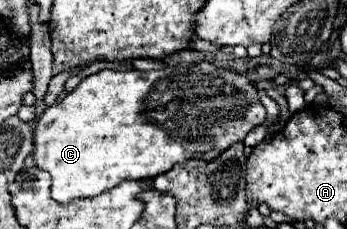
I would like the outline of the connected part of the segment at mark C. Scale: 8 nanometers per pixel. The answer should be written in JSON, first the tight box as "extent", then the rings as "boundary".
{"extent":[30,60,266,204],"boundary":[[[198,60],[198,62],[180,62],[176,66],[170,66],[166,70],[150,70],[150,72],[138,72],[138,70],[100,70],[92,76],[86,76],[70,94],[66,94],[64,100],[54,102],[52,106],[48,106],[36,120],[30,122],[32,126],[32,160],[40,170],[48,170],[52,174],[52,198],[56,202],[68,204],[74,200],[82,200],[82,198],[94,198],[102,192],[112,190],[114,186],[118,186],[122,180],[142,180],[142,178],[156,178],[158,174],[168,172],[174,164],[184,162],[188,158],[206,158],[206,160],[214,160],[218,154],[222,154],[228,146],[232,146],[234,142],[240,142],[246,138],[246,134],[250,130],[254,130],[266,116],[264,106],[260,104],[258,92],[254,88],[254,84],[236,72],[230,70],[222,70],[216,68],[212,62],[206,60]]]}

